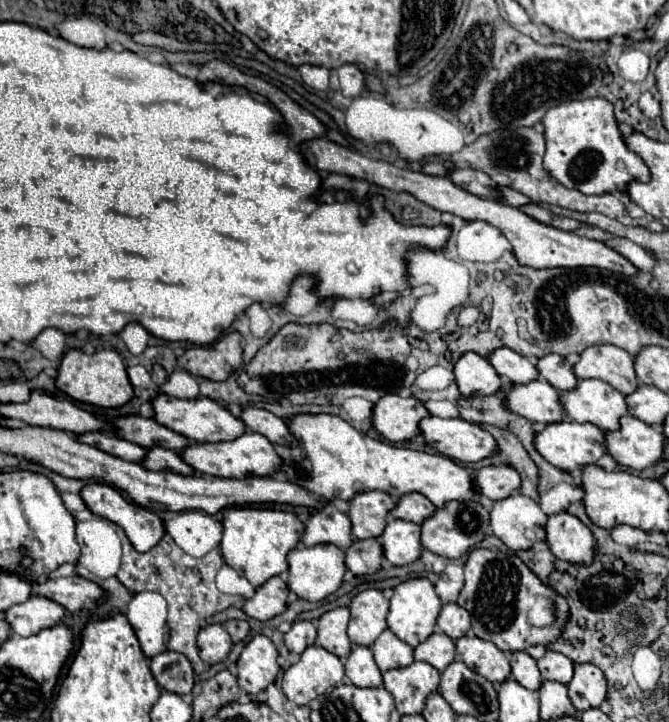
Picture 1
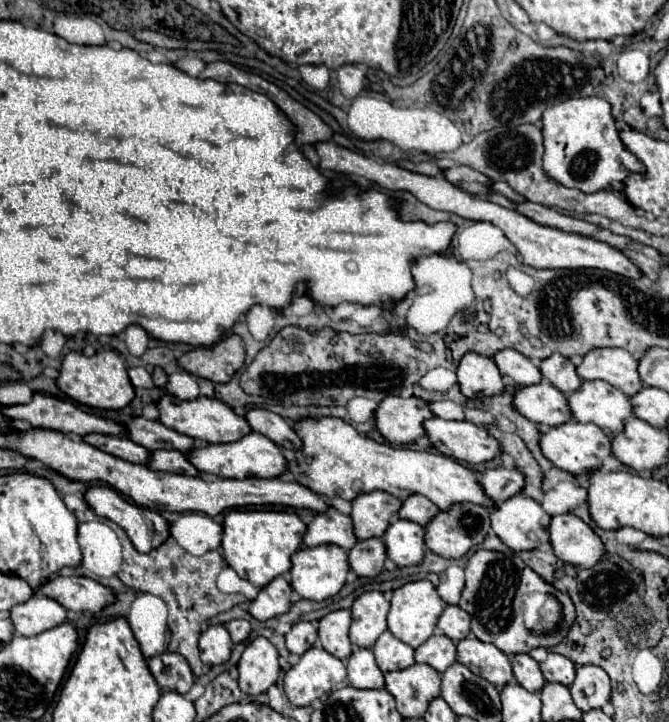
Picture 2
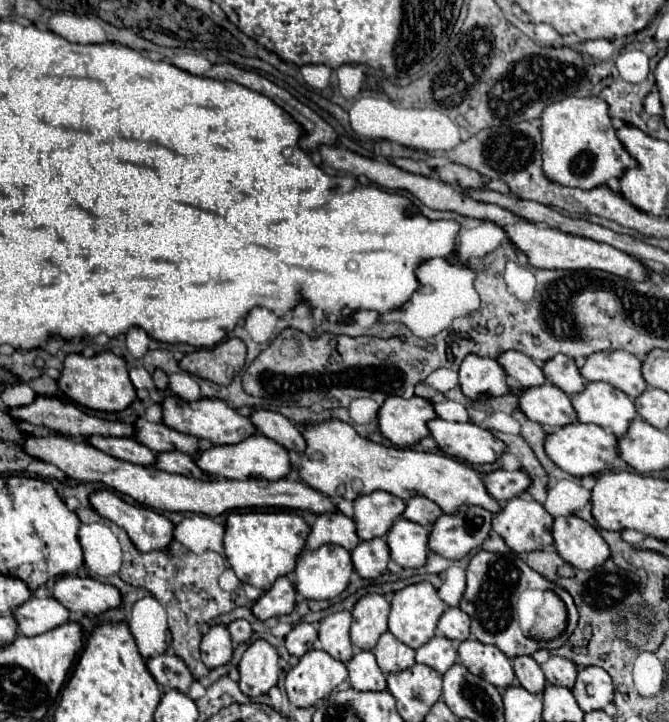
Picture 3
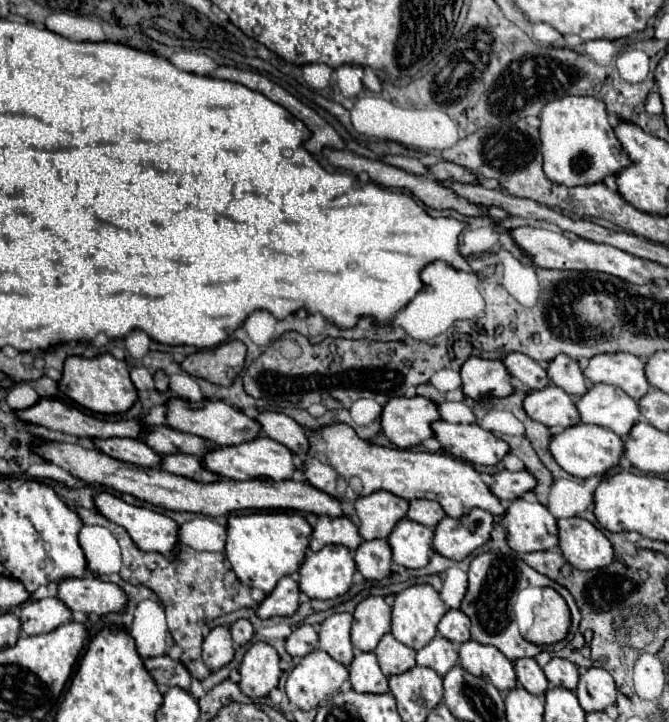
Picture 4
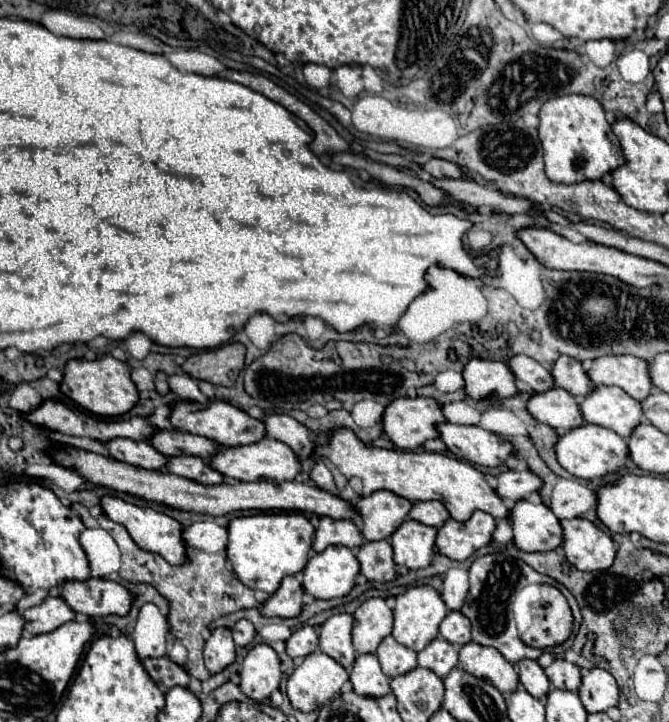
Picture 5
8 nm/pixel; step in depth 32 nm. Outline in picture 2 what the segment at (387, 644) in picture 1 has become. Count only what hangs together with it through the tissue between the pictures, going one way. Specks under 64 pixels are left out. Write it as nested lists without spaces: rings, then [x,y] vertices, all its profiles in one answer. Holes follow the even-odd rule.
[[[384,632],[376,640],[372,652],[376,656],[378,668],[384,674],[392,670],[404,670],[414,664],[414,650],[408,644],[400,642],[392,632]]]

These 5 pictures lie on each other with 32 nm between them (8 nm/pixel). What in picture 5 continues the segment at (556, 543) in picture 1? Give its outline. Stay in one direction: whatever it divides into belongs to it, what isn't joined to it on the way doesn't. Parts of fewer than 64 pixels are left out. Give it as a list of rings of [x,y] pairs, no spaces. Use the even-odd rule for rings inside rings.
[[[584,518],[562,520],[564,552],[572,566],[584,572],[608,570],[616,558],[614,540],[594,522]]]

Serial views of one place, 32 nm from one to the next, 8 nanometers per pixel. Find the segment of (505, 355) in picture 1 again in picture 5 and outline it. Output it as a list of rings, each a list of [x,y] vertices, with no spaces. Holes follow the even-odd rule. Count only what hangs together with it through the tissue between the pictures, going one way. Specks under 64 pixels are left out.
[[[514,356],[514,358],[510,358],[508,366],[512,368],[512,372],[518,380],[528,382],[536,392],[546,392],[556,386],[550,370],[528,356]]]

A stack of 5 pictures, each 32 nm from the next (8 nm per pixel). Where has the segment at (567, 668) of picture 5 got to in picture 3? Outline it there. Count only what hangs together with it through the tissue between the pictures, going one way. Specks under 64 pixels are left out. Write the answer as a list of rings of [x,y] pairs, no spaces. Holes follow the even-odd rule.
[[[550,656],[550,660],[546,664],[542,664],[542,672],[550,684],[572,688],[572,684],[576,682],[578,668],[576,668],[576,664],[572,664],[570,660],[566,660],[562,656]]]

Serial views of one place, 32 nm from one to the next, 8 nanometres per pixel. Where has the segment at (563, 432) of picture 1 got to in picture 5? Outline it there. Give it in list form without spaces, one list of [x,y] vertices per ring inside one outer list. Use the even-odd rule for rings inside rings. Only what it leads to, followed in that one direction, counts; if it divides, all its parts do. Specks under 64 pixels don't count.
[[[584,424],[560,436],[556,454],[558,454],[558,462],[562,464],[562,468],[568,470],[572,476],[582,478],[582,480],[594,480],[594,478],[604,478],[610,472],[622,470],[628,462],[630,450],[628,450],[626,440],[620,438],[616,432],[596,426],[596,424]]]

